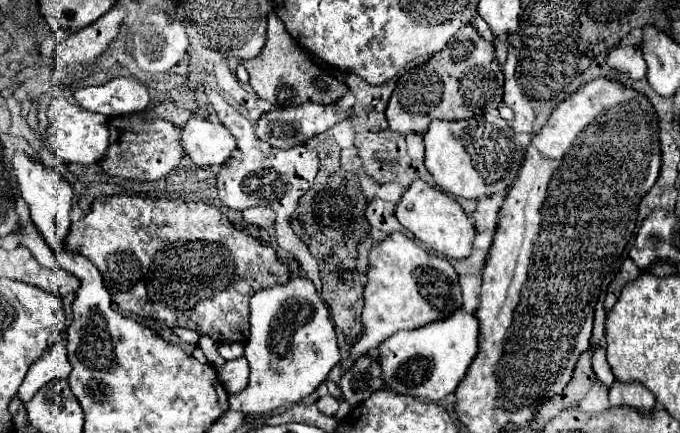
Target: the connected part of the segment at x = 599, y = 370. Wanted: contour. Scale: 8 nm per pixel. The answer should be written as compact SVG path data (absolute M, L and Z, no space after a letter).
M596 347L592 351L592 369L594 369L594 375L604 383L604 385L612 385L614 383L614 373L606 361L606 349L604 347Z

